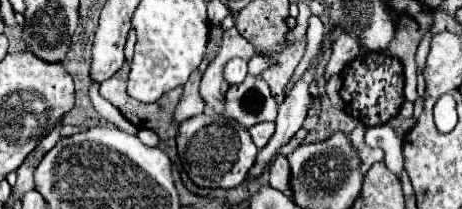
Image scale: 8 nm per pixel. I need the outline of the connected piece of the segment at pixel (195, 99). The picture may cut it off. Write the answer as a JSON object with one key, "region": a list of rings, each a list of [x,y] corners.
{"region":[[[195,71],[195,73],[189,77],[189,81],[185,83],[185,87],[183,87],[183,97],[181,97],[181,103],[179,103],[177,113],[175,113],[175,117],[177,117],[179,121],[185,121],[187,117],[199,115],[199,113],[203,113],[203,109],[205,109],[205,101],[203,101],[203,97],[199,97],[199,95],[201,95],[201,93],[199,93],[201,75],[203,75],[201,71]]]}

